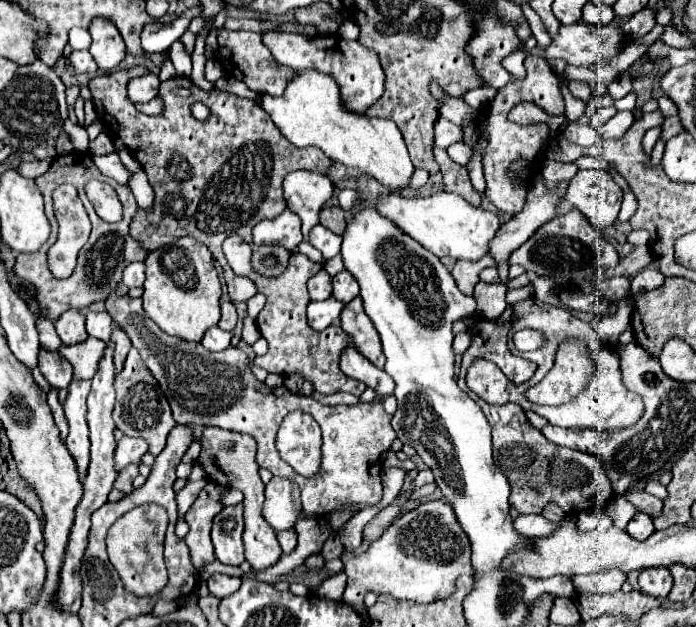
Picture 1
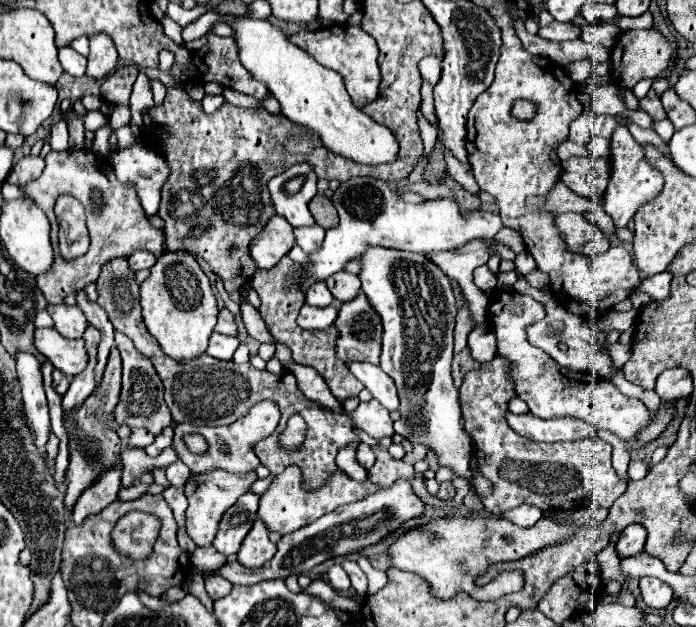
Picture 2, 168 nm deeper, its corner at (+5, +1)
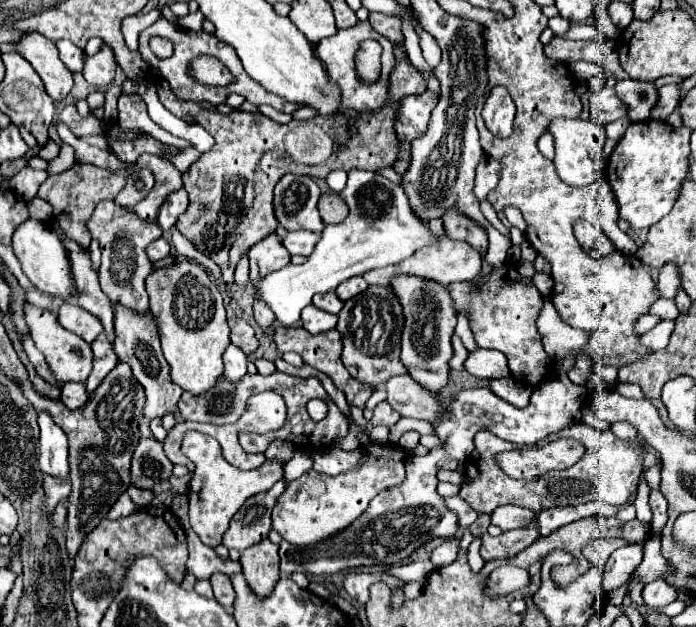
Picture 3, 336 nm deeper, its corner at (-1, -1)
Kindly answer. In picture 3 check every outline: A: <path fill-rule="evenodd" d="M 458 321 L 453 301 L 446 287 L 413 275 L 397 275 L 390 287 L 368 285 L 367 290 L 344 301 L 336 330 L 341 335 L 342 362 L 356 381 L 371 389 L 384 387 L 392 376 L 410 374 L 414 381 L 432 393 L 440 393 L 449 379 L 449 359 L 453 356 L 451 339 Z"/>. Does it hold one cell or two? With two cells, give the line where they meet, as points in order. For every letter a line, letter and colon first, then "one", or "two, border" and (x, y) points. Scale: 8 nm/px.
A: two, border (390, 287), (396, 295), (404, 318), (399, 359), (408, 372)

